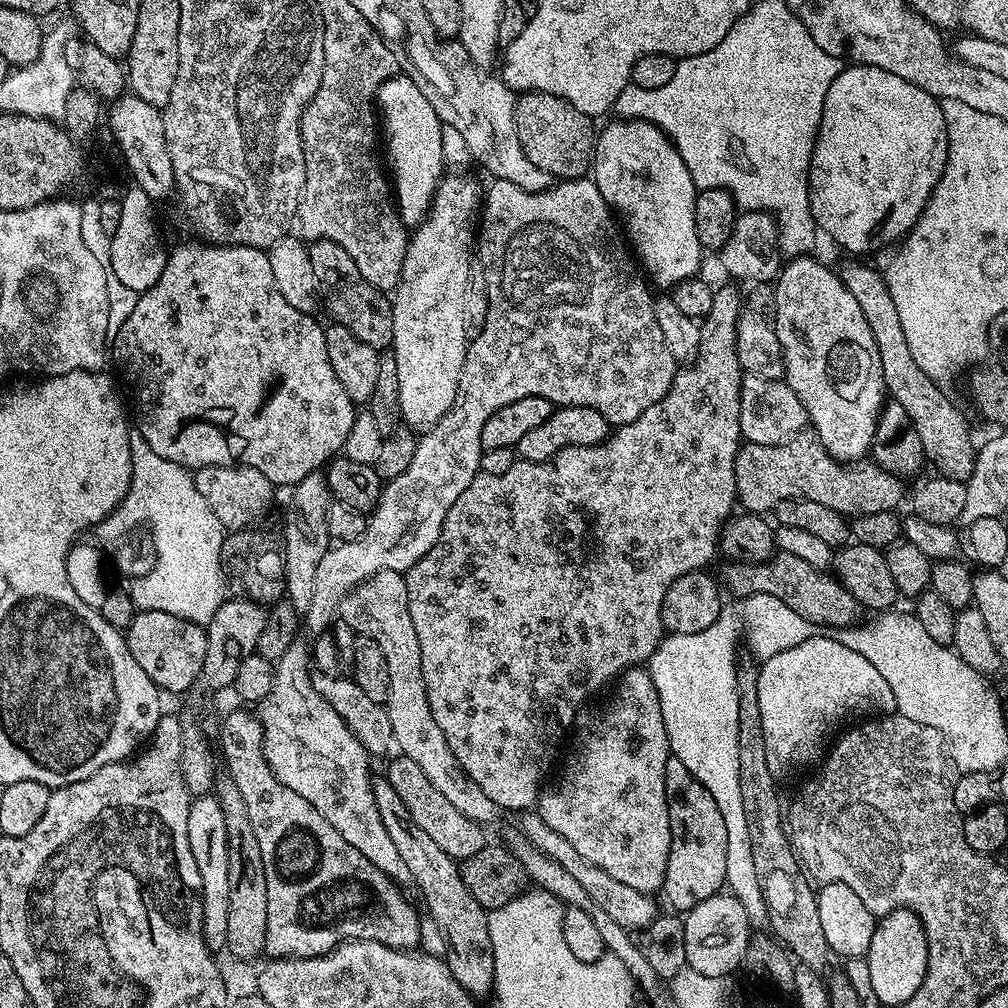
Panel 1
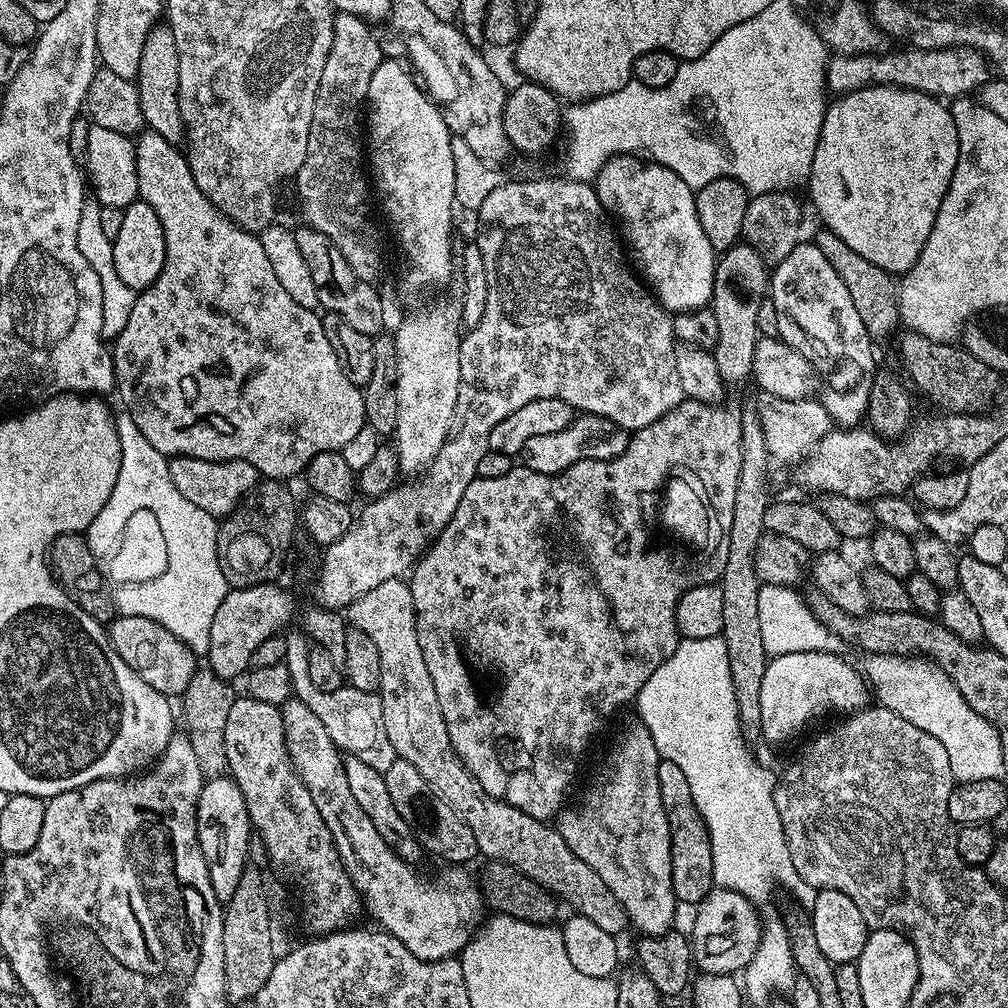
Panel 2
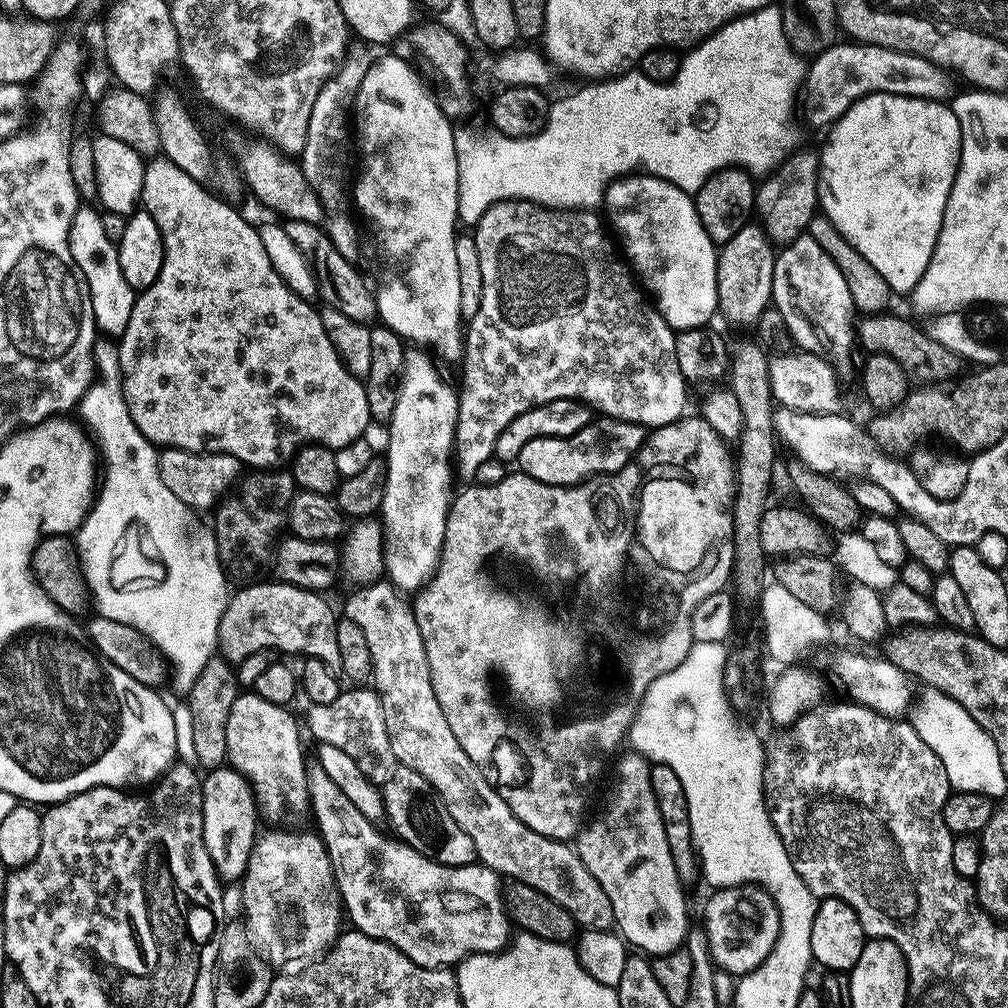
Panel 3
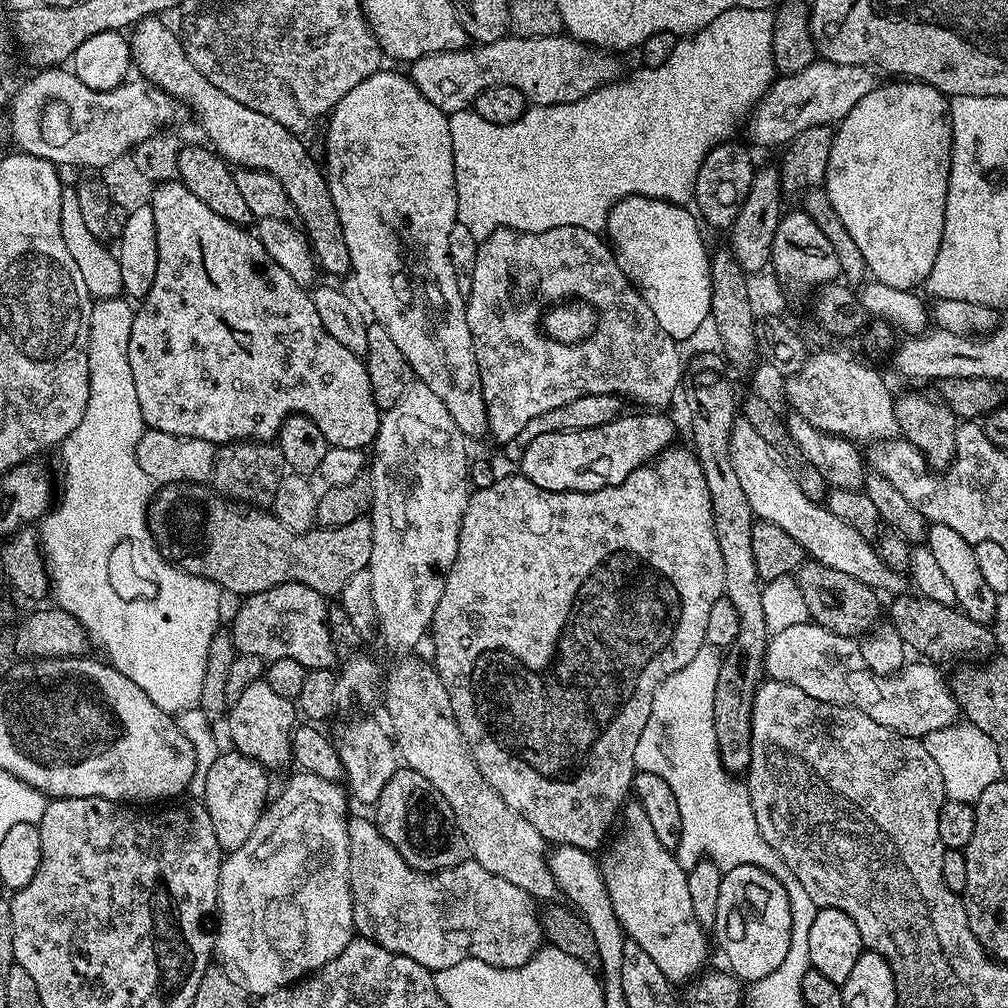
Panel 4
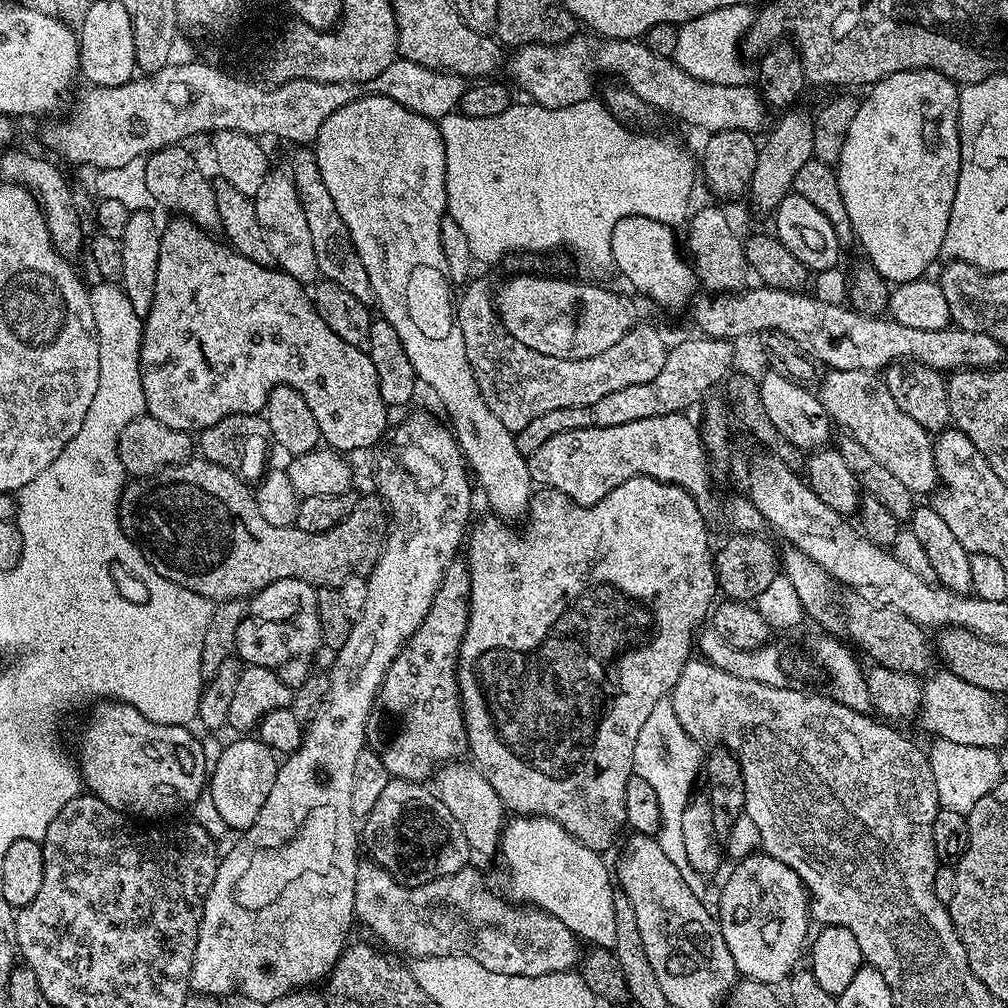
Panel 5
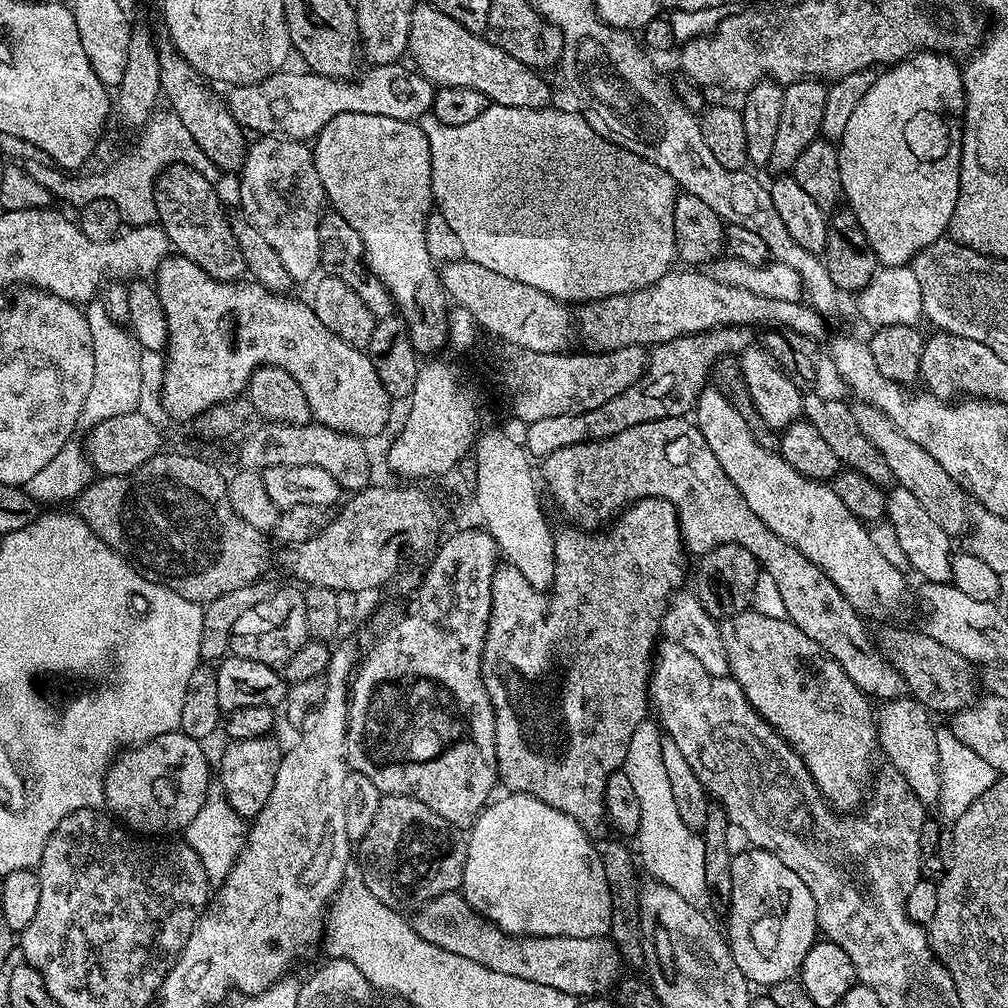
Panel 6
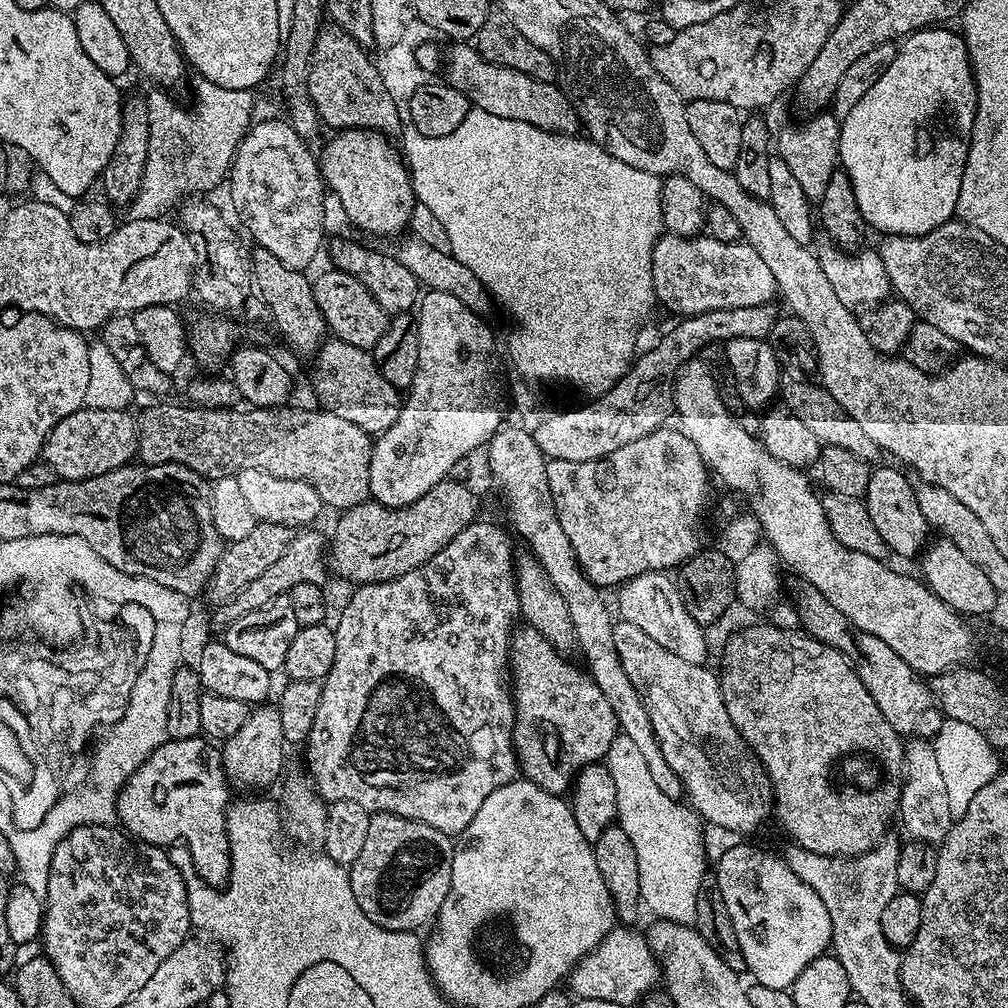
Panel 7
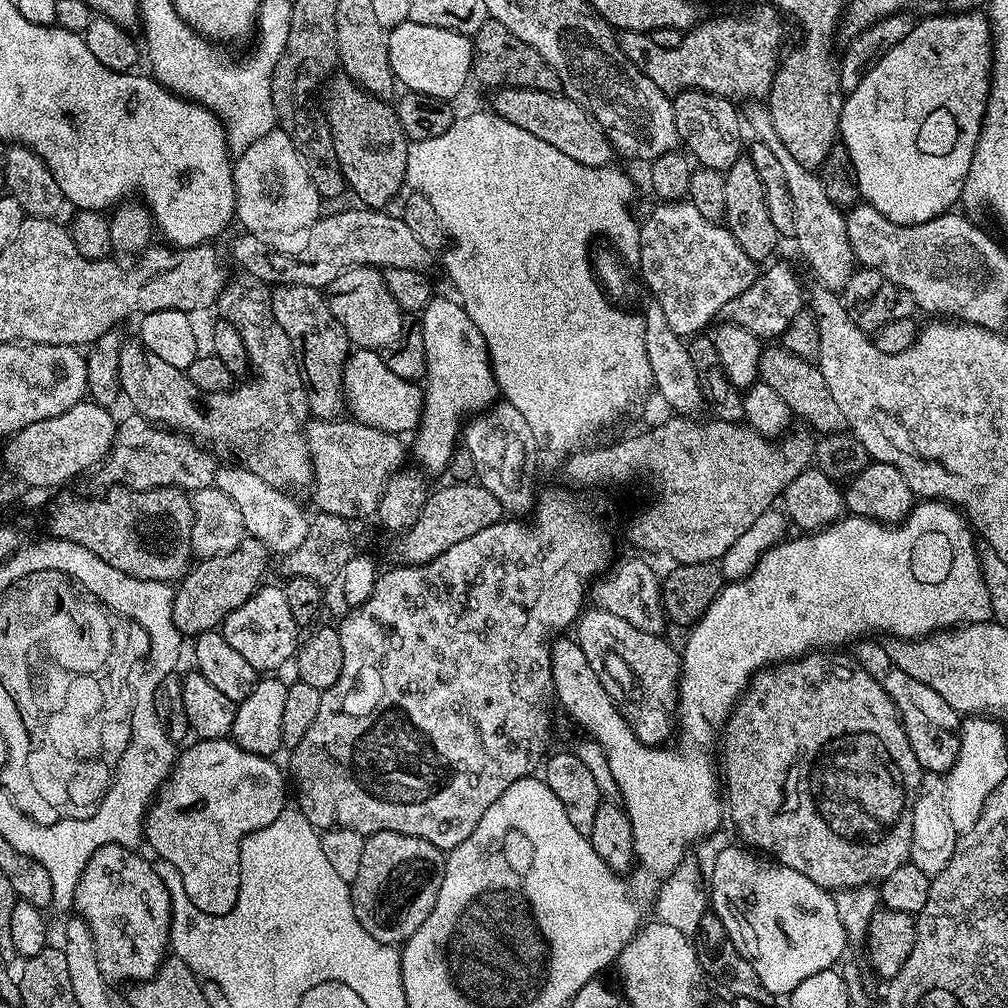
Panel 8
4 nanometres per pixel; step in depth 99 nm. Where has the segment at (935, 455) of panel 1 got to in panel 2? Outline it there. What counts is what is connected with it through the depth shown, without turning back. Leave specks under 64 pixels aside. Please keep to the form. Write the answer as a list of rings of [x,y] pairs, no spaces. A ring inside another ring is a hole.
[[[821,227],[819,231],[820,233],[814,236],[814,243],[818,250],[822,250],[822,254],[826,254],[830,266],[834,266],[835,272],[838,273],[838,278],[842,278],[868,335],[876,342],[886,339],[895,330],[896,324],[898,328],[901,323],[898,284],[893,273],[882,270],[882,266],[874,266],[874,262],[869,262],[867,258],[862,258],[862,254],[857,254],[851,246],[846,246],[846,242],[842,242],[842,238],[838,238],[838,234],[834,234],[829,228]]]

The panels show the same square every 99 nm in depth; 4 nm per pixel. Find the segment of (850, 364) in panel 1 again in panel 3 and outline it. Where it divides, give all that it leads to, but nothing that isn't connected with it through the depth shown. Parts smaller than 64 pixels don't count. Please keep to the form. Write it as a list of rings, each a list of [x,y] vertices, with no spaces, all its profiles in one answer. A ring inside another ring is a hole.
[[[807,234],[791,240],[777,251],[772,304],[778,314],[782,314],[786,326],[790,326],[792,342],[797,349],[832,357],[846,355],[848,347],[853,346],[854,309],[846,278],[842,278],[830,254],[826,254],[826,250]]]

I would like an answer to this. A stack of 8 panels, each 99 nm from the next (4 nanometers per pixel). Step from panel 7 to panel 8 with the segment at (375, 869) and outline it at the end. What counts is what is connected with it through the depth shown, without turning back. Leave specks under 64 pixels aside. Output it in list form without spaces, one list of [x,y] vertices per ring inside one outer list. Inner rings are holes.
[[[390,830],[371,833],[364,842],[357,877],[350,883],[354,914],[357,915],[358,922],[362,922],[362,930],[366,930],[370,938],[383,944],[400,946],[405,940],[409,940],[414,930],[418,930],[418,926],[426,922],[430,910],[434,910],[434,902],[438,902],[438,890],[442,890],[445,859],[445,853],[441,848],[422,838]]]

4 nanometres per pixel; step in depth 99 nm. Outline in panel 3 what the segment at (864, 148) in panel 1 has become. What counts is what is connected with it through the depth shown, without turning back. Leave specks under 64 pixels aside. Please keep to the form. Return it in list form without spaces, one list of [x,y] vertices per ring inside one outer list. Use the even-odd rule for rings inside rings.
[[[870,94],[854,102],[854,106],[827,129],[826,135],[828,141],[819,149],[819,211],[830,218],[830,222],[838,226],[838,234],[886,278],[893,293],[911,294],[922,274],[926,274],[926,266],[930,266],[930,254],[934,254],[938,234],[944,228],[942,216],[946,198],[950,198],[960,165],[962,130],[954,110],[938,100],[902,94]]]

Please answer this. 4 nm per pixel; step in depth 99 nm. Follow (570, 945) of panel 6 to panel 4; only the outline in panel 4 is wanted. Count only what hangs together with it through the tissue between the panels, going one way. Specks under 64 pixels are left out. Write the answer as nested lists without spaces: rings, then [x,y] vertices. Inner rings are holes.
[[[353,815],[348,822],[348,837],[350,838],[350,890],[352,891],[352,909],[354,910],[354,929],[361,937],[374,941],[378,946],[390,950],[394,954],[402,954],[406,958],[414,958],[422,966],[426,966],[433,973],[446,970],[450,966],[458,966],[463,960],[477,960],[486,962],[495,968],[521,968],[530,958],[540,951],[545,943],[544,931],[540,925],[540,912],[537,901],[533,900],[526,890],[518,890],[514,882],[506,882],[506,878],[498,878],[498,874],[490,874],[481,864],[469,858],[463,864],[447,868],[441,872],[419,872],[414,870],[402,858],[402,854],[378,831],[371,819]]]

